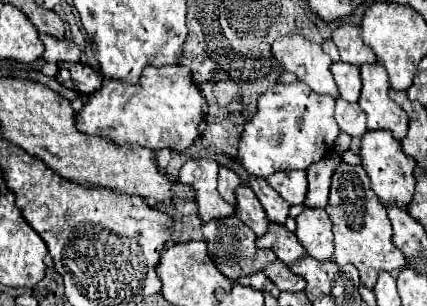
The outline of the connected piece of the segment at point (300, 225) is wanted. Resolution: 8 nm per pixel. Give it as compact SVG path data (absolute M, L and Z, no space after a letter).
M304 208L296 218L296 236L306 252L316 260L328 260L334 254L332 222L324 208Z

